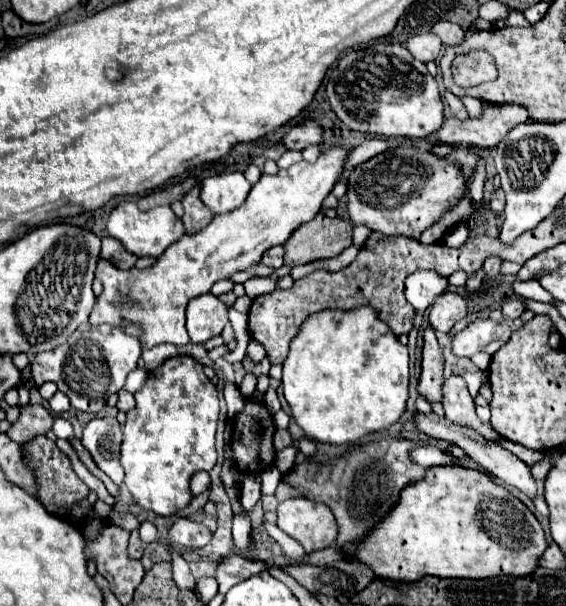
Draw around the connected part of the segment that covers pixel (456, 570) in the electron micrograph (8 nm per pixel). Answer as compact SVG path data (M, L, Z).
M431 467L425 479L411 483L403 489L399 503L391 513L359 543L353 557L369 565L377 577L393 581L421 581L425 575L441 579L487 579L499 575L525 577L539 565L539 557L547 549L543 527L535 515L505 487L497 487L483 471L453 467Z

